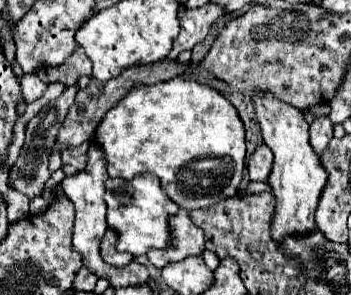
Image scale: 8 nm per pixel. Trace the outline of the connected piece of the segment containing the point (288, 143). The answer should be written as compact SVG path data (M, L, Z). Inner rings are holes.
M271 94L253 96L253 104L261 124L263 142L275 156L269 174L269 186L277 196L277 206L271 222L271 238L275 238L275 242L281 246L287 236L301 236L317 228L315 210L319 206L321 190L327 182L327 172L309 144L309 124L303 120L301 110L273 98Z

